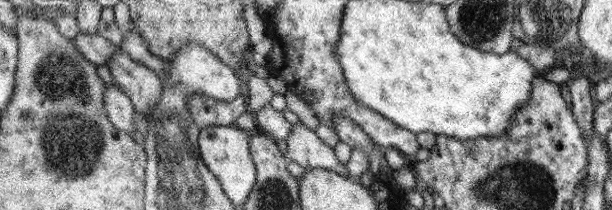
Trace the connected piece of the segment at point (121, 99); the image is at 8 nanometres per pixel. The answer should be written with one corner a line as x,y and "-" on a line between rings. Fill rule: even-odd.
106,84
104,107
106,107
110,122
116,129
122,130
130,136
137,131
134,122
134,105
122,88
115,84

